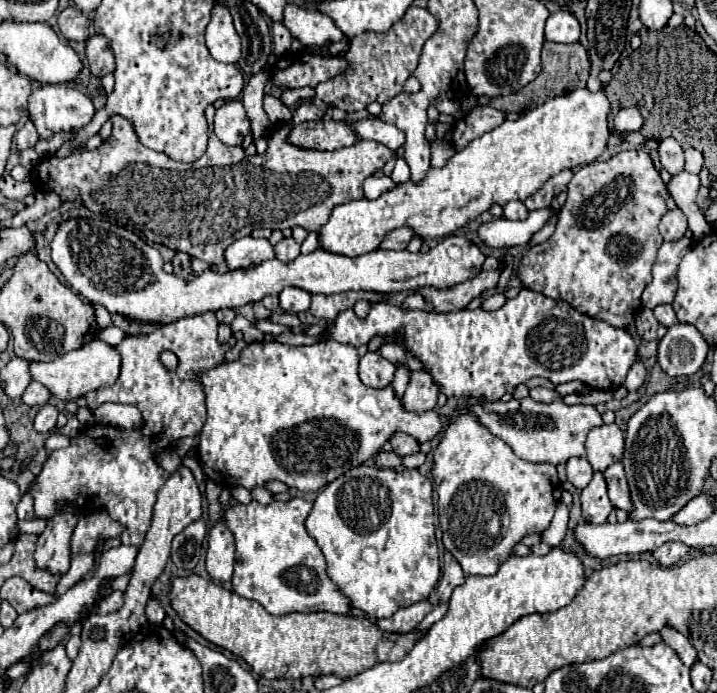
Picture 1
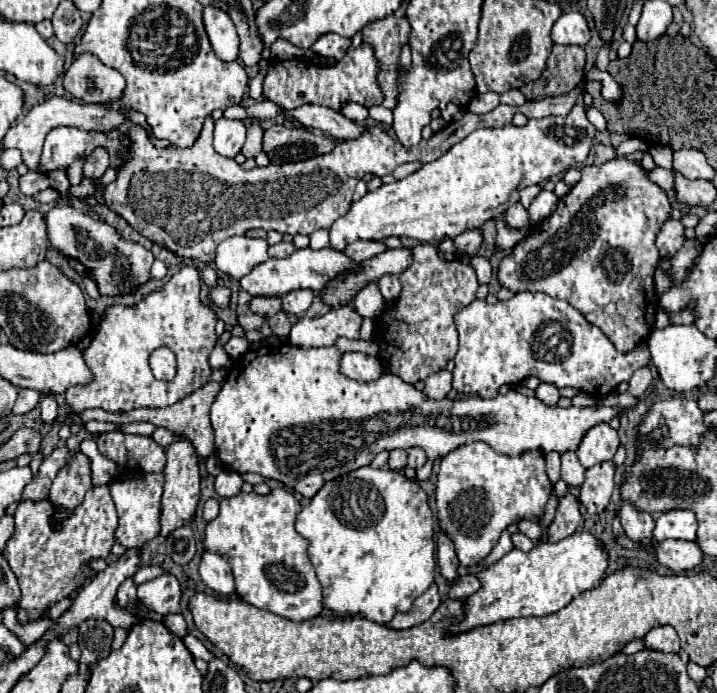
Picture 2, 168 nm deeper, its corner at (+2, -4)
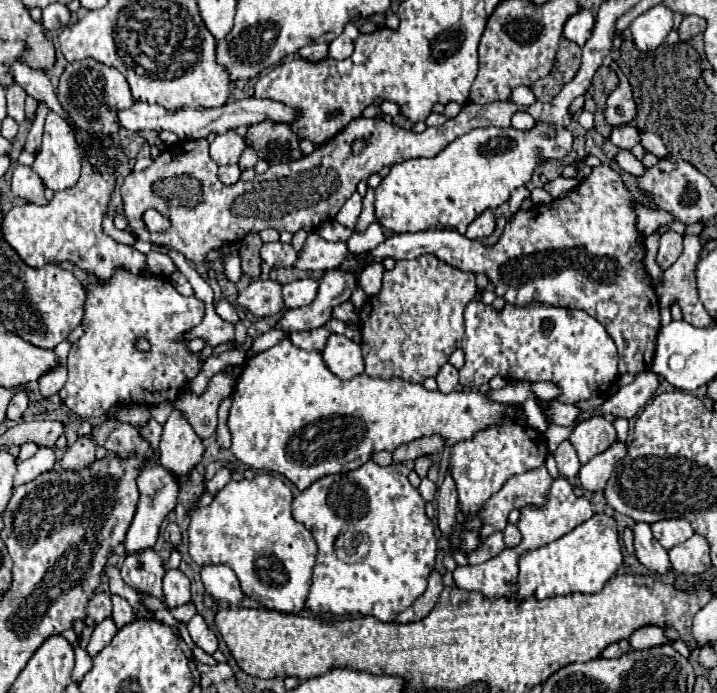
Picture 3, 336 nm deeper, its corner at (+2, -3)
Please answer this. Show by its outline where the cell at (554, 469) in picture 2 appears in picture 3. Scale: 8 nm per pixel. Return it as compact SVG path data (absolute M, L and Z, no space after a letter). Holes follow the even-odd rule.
M549 424L547 432L545 432L545 440L547 440L547 448L549 448L549 452L553 454L555 448L557 448L563 440L569 438L569 434L571 434L571 428L557 426L557 424Z

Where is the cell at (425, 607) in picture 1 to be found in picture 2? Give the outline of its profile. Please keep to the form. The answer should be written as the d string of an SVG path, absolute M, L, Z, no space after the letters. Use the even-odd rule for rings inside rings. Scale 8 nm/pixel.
M433 583L423 595L419 595L413 603L413 607L407 611L407 613L397 613L389 627L391 629L409 629L409 627L415 627L415 625L421 625L425 623L433 613L435 609L439 607L441 603L441 597L439 597L439 591L437 591L437 585Z

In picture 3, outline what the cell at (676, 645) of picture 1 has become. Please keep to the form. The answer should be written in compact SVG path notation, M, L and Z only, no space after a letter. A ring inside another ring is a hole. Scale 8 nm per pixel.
M643 626L643 628L639 628L631 634L629 642L631 642L631 648L645 650L645 648L669 644L669 638L667 638L665 630L659 628L659 626Z

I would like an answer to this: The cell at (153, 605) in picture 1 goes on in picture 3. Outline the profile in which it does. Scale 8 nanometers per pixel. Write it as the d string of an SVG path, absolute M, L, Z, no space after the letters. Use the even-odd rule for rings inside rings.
M167 570L163 576L163 604L167 608L177 608L189 602L189 578L181 570Z

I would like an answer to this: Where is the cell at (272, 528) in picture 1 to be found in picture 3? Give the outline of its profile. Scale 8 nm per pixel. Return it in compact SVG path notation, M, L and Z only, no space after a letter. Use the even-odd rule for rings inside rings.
M257 474L253 480L231 480L207 508L197 508L189 524L189 556L199 564L227 564L233 568L241 582L241 590L251 600L257 600L263 608L279 610L287 614L299 614L305 610L307 588L311 588L311 572L315 568L317 544L311 532L293 520L291 516L291 490L281 478L271 474Z

